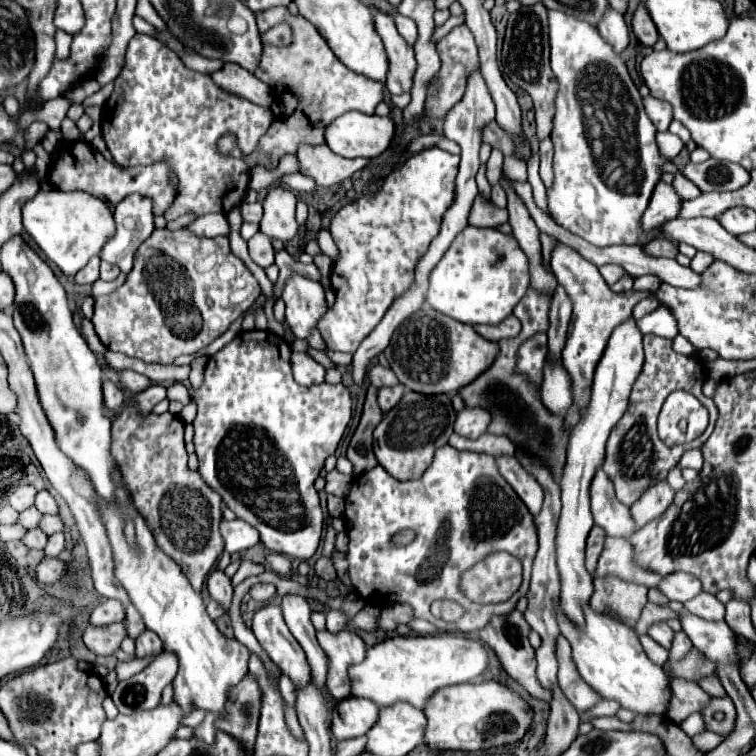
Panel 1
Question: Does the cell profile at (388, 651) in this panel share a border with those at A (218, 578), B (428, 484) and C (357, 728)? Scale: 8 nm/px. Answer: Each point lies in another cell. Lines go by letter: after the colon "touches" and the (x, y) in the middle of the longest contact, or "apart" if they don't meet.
A: apart
B: touches (457, 633)
C: touches (367, 698)

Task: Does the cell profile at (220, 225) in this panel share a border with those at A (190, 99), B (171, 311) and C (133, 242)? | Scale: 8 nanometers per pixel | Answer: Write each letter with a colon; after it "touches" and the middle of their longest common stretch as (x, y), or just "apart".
A: touches (213, 212)
B: touches (203, 236)
C: apart

